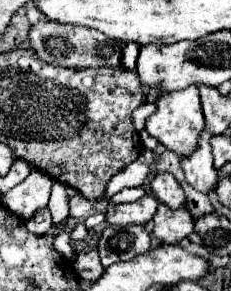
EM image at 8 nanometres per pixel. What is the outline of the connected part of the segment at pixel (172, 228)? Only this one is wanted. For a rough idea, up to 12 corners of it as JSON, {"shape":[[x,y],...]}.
{"shape":[[159,204],[153,234],[163,244],[179,244],[193,232],[185,206]]}

